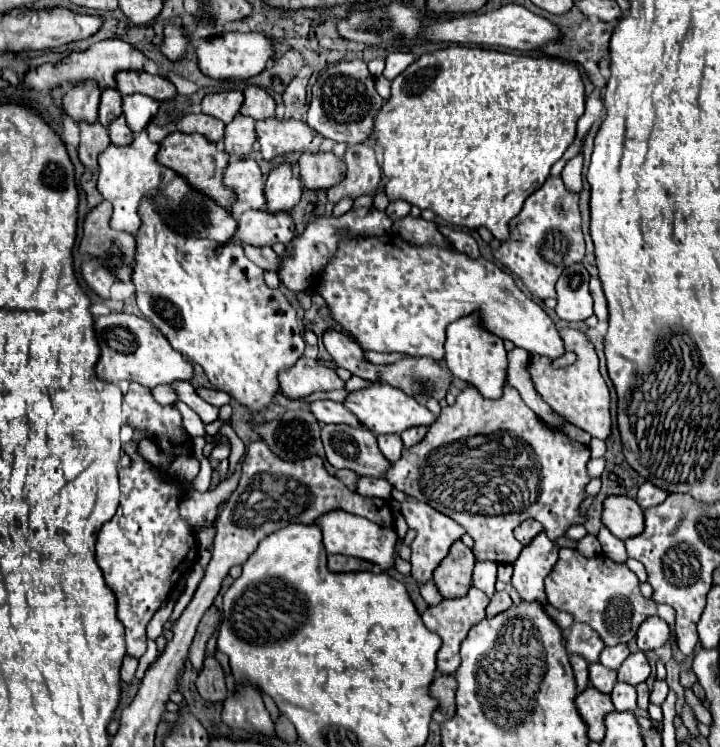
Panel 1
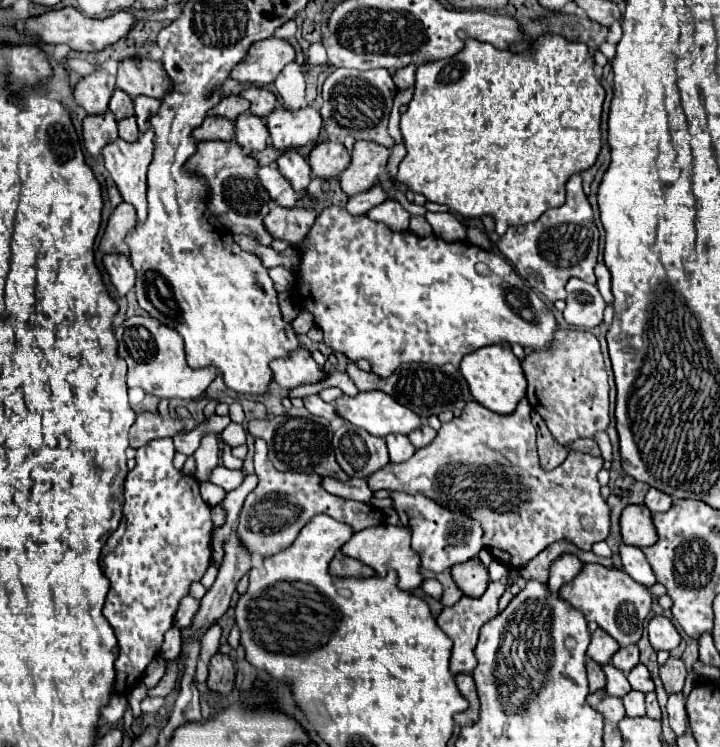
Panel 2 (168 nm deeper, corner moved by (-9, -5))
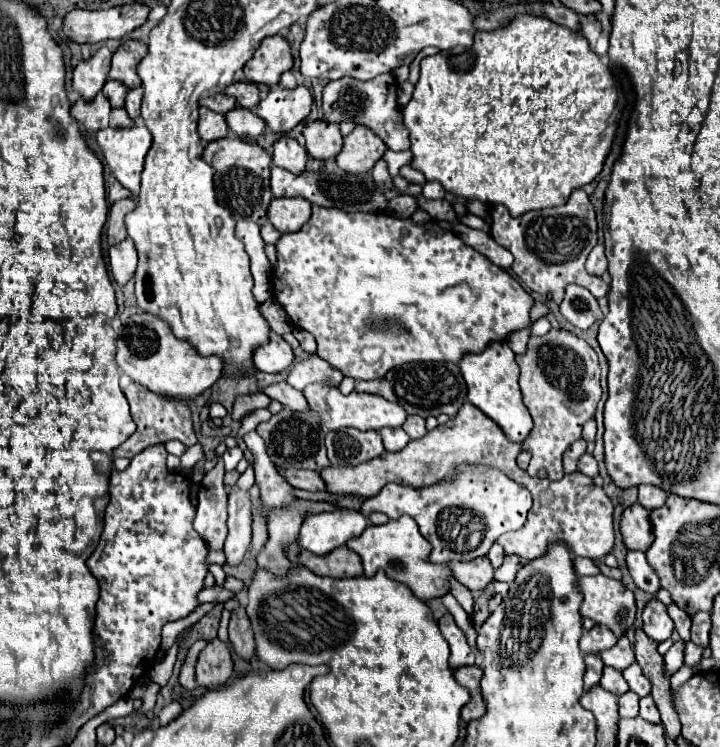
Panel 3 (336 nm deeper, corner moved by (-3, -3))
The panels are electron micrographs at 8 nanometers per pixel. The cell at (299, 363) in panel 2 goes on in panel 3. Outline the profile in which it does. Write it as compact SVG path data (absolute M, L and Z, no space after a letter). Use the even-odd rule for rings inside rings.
M275 331L269 333L267 345L253 349L253 365L263 373L279 373L287 369L291 361L293 361L293 353L289 343Z

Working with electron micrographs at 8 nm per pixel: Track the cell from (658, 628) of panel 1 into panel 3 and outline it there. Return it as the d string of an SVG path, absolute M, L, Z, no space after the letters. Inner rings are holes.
M655 597L643 609L643 631L659 643L669 639L673 633L673 621L667 615L667 607Z

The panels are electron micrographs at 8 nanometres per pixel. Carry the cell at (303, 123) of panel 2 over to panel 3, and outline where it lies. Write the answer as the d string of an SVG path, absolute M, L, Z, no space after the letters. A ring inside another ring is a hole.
M303 85L295 89L271 87L271 91L255 107L255 113L261 119L265 119L267 127L273 133L285 135L309 115L311 103L313 103L313 97L309 89Z

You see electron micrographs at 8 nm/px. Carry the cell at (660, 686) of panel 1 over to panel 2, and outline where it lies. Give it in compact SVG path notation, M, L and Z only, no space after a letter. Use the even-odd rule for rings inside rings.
M669 659L665 665L659 667L659 675L661 675L661 681L665 685L667 695L681 693L683 683L685 683L685 677L687 677L685 663L681 659Z

